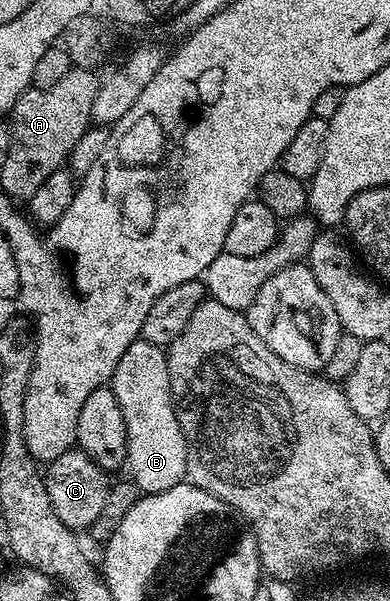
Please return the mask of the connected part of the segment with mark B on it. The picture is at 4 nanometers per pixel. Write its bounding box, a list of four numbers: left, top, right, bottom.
[112,340,186,494]

